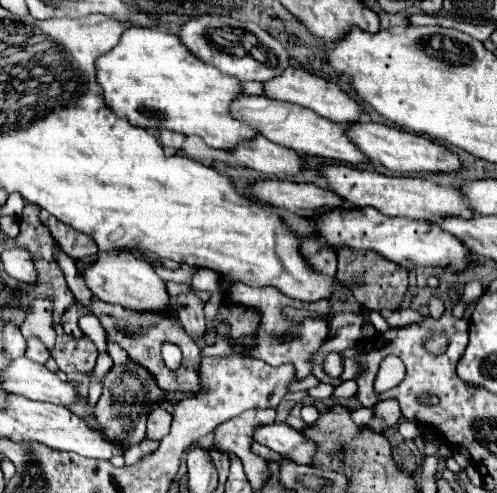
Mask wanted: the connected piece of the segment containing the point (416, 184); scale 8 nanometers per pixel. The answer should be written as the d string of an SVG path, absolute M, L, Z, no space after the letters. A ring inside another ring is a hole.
M323 166L321 174L331 182L333 192L337 192L345 202L355 208L377 208L385 216L403 216L415 220L439 220L447 216L471 218L475 212L465 204L463 194L453 186L439 186L427 178L411 178L411 176L383 176L373 170L359 170L351 166Z

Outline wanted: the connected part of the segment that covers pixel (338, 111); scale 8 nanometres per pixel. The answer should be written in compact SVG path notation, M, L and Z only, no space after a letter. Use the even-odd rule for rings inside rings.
M289 66L281 76L265 82L265 92L267 92L267 96L271 96L275 100L285 100L291 104L305 106L305 108L317 112L319 116L325 116L325 118L335 120L339 124L355 124L361 120L361 112L363 112L361 106L347 92L343 92L335 82L323 80L321 76L315 76L303 68Z

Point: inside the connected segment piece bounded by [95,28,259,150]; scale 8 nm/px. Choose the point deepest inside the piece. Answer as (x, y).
(152, 79)

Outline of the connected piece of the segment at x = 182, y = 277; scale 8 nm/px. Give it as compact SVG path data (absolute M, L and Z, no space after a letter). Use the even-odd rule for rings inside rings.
M157 266L157 272L159 272L159 276L161 276L165 282L179 282L179 284L187 284L187 286L189 286L193 274L197 272L197 268L181 266L179 270L167 270L167 268Z

